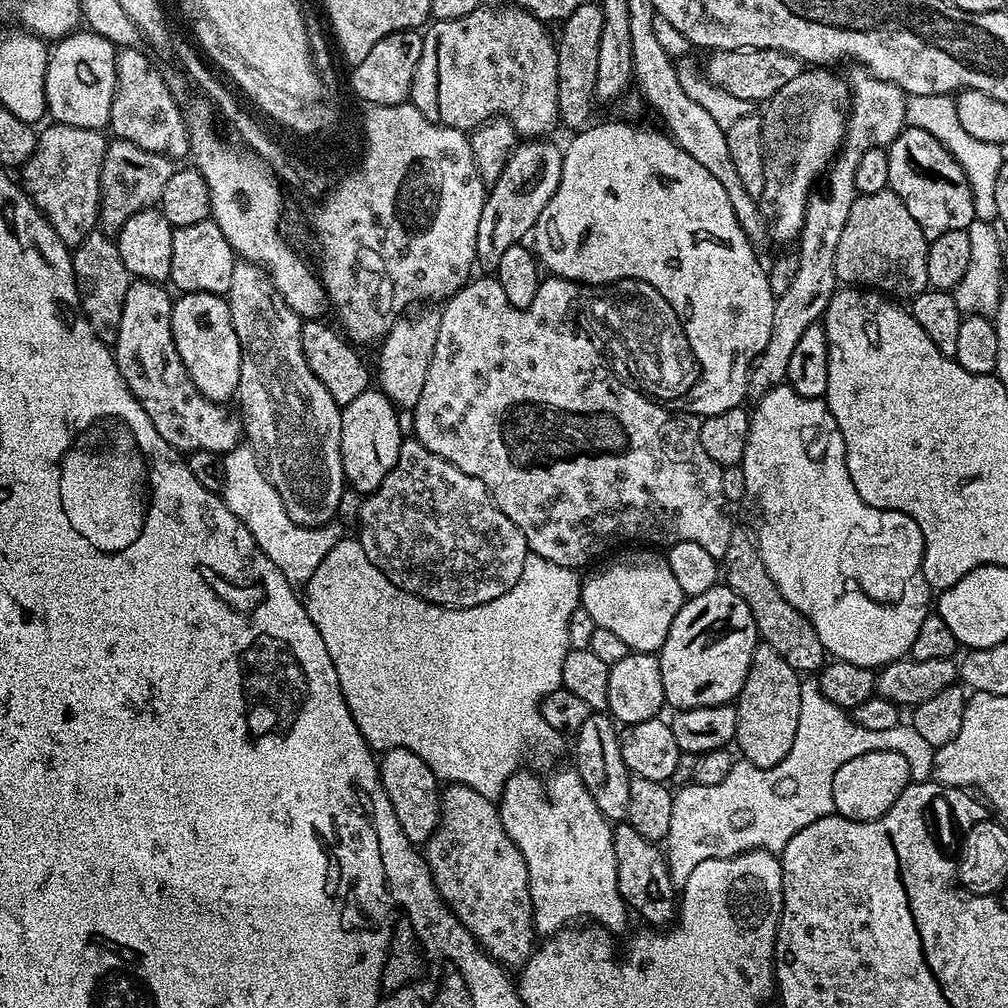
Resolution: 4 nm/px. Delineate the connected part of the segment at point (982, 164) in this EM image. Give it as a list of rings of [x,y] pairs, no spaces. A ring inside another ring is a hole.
[[[938,94],[908,96],[904,123],[909,128],[926,130],[926,134],[934,134],[934,138],[938,138],[938,142],[942,142],[944,149],[960,163],[966,174],[974,198],[976,219],[995,221],[998,202],[994,202],[994,186],[998,186],[998,170],[1002,170],[1002,166],[1006,162],[1005,149],[998,144],[978,142],[978,138],[971,136],[962,127],[962,122],[958,122],[956,101],[948,94],[943,96]]]

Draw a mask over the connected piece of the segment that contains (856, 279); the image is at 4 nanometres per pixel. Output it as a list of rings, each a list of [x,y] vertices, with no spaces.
[[[890,190],[878,194],[857,195],[854,206],[850,206],[850,218],[842,229],[836,255],[836,279],[844,286],[863,286],[868,290],[879,290],[892,298],[911,298],[929,287],[926,278],[926,254],[930,241],[922,234],[922,226],[910,218],[910,210]]]

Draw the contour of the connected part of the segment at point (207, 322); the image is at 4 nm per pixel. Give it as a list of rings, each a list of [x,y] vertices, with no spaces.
[[[185,292],[175,297],[172,305],[172,333],[174,346],[182,366],[190,374],[194,386],[208,400],[228,402],[237,395],[240,387],[242,354],[238,346],[238,334],[234,334],[234,322],[230,318],[230,306],[224,296],[209,292]]]

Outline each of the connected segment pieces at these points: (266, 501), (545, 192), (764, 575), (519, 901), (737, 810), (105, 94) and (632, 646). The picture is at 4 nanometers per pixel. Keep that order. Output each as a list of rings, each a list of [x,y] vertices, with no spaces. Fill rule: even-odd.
[[[241,442],[229,452],[223,453],[224,462],[224,486],[222,499],[224,505],[236,515],[238,522],[254,534],[254,542],[286,574],[286,578],[292,581],[293,585],[303,586],[307,584],[310,574],[318,570],[318,562],[334,550],[336,543],[341,540],[341,533],[336,533],[335,523],[329,522],[320,528],[307,528],[290,518],[286,514],[286,506],[282,506],[282,498],[278,498],[278,490],[270,486],[266,474],[256,461],[256,455],[247,443]]]
[[[540,138],[523,141],[512,151],[498,182],[491,185],[485,195],[482,215],[478,220],[475,254],[477,267],[486,271],[483,273],[495,273],[510,246],[521,243],[531,233],[538,214],[545,209],[546,202],[560,185],[562,160],[561,147]]]
[[[733,531],[730,538],[730,546],[726,546],[726,554],[722,558],[722,580],[727,587],[734,590],[734,594],[738,594],[738,598],[742,598],[742,602],[746,602],[746,606],[750,606],[750,614],[754,614],[756,631],[763,643],[774,646],[774,650],[778,650],[778,654],[782,654],[782,658],[786,658],[786,662],[790,662],[790,666],[796,672],[801,674],[819,673],[826,663],[826,653],[822,646],[822,638],[818,638],[814,626],[810,626],[807,618],[798,610],[794,610],[794,606],[782,596],[778,586],[771,580],[771,576],[760,557],[760,552],[756,548],[756,542],[751,531]]]
[[[448,784],[440,798],[440,820],[428,843],[423,845],[422,855],[428,864],[434,886],[449,912],[462,922],[464,929],[476,940],[481,950],[505,969],[523,968],[534,951],[532,903],[526,862],[522,858],[522,850],[518,850],[518,846],[514,846],[506,834],[506,826],[502,826],[500,810],[493,797],[478,794],[478,790],[465,784]]]
[[[805,679],[800,686],[798,734],[794,746],[790,746],[790,754],[786,754],[778,766],[759,768],[740,758],[718,786],[691,782],[673,795],[666,859],[674,887],[683,890],[694,866],[710,858],[728,860],[732,856],[755,853],[755,848],[765,848],[773,854],[783,852],[786,842],[790,842],[798,830],[835,813],[831,793],[835,771],[844,762],[870,751],[902,754],[909,763],[913,781],[924,782],[933,775],[936,753],[918,730],[910,726],[881,732],[866,730],[855,724],[845,709],[821,694],[819,679]]]
[[[77,30],[55,41],[46,66],[47,115],[57,124],[107,129],[116,89],[117,45],[91,30]]]
[[[632,551],[636,552],[628,552],[625,556],[620,556],[617,560],[602,565],[597,572],[590,573],[588,577],[585,575],[580,586],[580,602],[586,610],[586,614],[590,614],[590,618],[594,618],[596,627],[605,627],[606,630],[610,630],[631,651],[656,654],[666,642],[666,634],[670,634],[670,626],[686,597],[682,586],[678,586],[678,581],[674,579],[667,559],[661,553],[660,556],[656,553],[659,551]]]

